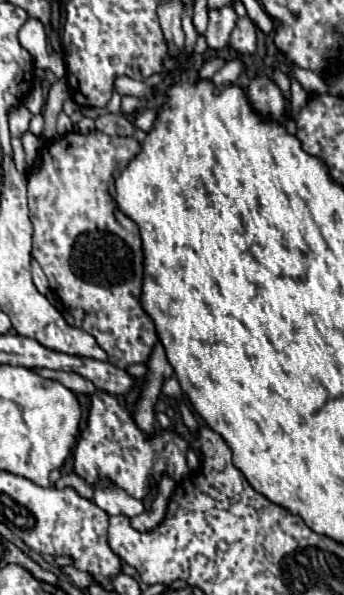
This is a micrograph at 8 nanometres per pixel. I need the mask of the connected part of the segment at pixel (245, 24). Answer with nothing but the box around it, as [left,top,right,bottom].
[230,17,256,57]

